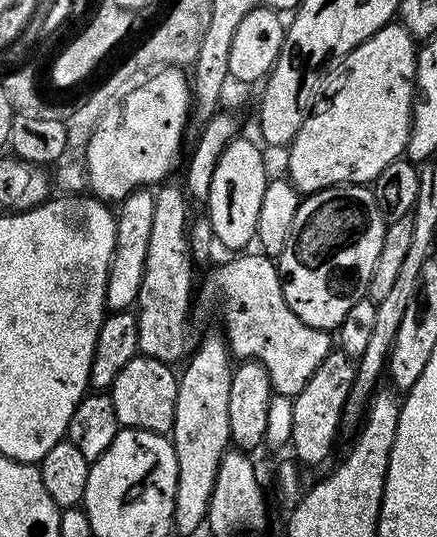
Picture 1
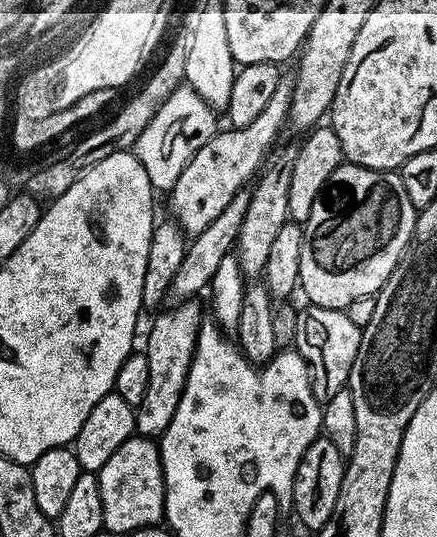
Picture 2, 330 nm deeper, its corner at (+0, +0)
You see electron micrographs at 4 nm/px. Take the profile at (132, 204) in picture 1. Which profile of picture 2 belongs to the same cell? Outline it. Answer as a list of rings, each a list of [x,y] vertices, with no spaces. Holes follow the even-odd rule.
[[[282,82],[278,90],[274,90],[274,98],[270,98],[266,110],[262,110],[262,114],[258,114],[258,118],[254,118],[250,126],[229,127],[228,132],[217,131],[210,142],[206,142],[206,146],[202,146],[202,150],[198,150],[194,158],[190,158],[186,170],[182,170],[182,175],[178,182],[174,182],[170,193],[171,215],[185,234],[189,237],[202,234],[202,230],[206,230],[206,226],[210,226],[210,222],[214,222],[214,218],[218,218],[218,214],[222,214],[222,210],[230,206],[232,199],[245,191],[244,183],[248,179],[251,181],[261,171],[265,163],[264,155],[271,150],[276,135],[286,128],[291,105],[292,85]]]

